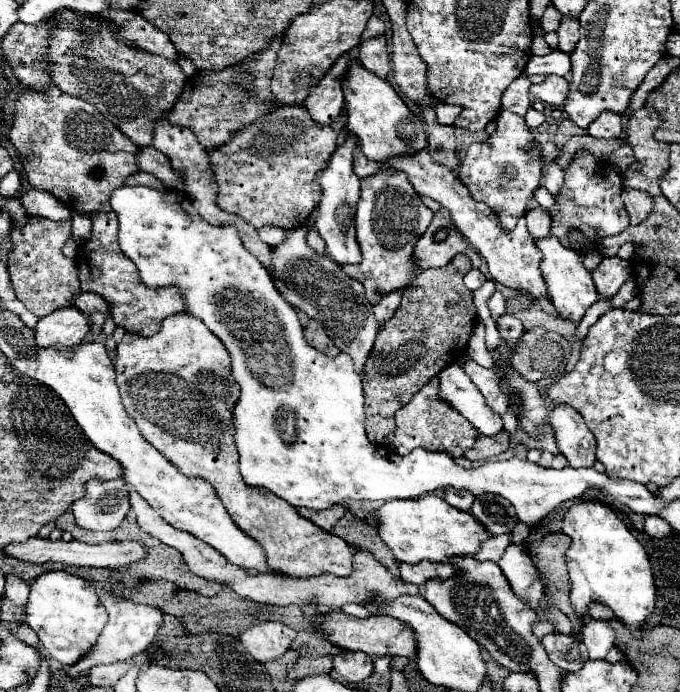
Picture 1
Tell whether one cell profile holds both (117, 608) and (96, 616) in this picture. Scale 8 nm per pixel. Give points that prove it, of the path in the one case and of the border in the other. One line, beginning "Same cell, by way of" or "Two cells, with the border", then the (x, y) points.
Two cells, with the border (65, 667), (74, 665), (88, 656), (89, 651), (94, 648), (96, 640), (101, 636), (105, 625), (108, 623), (107, 610), (90, 582)

